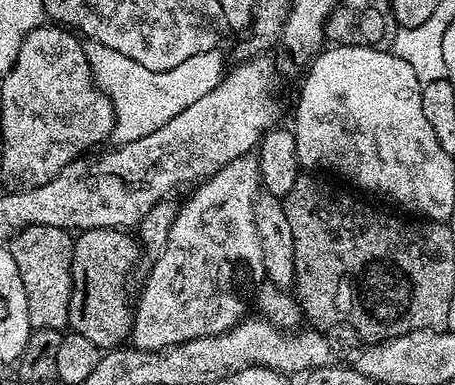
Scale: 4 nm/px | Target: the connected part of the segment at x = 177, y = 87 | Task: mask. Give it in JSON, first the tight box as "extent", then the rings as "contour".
{"extent":[84,39,226,143],"contour":[[[95,39],[85,44],[84,50],[96,88],[112,101],[114,120],[110,137],[116,143],[142,139],[158,131],[196,100],[214,90],[226,73],[224,57],[219,48],[202,51],[202,55],[194,55],[194,59],[186,59],[186,63],[178,63],[178,67],[170,71],[150,71],[142,67],[142,63]]]}

